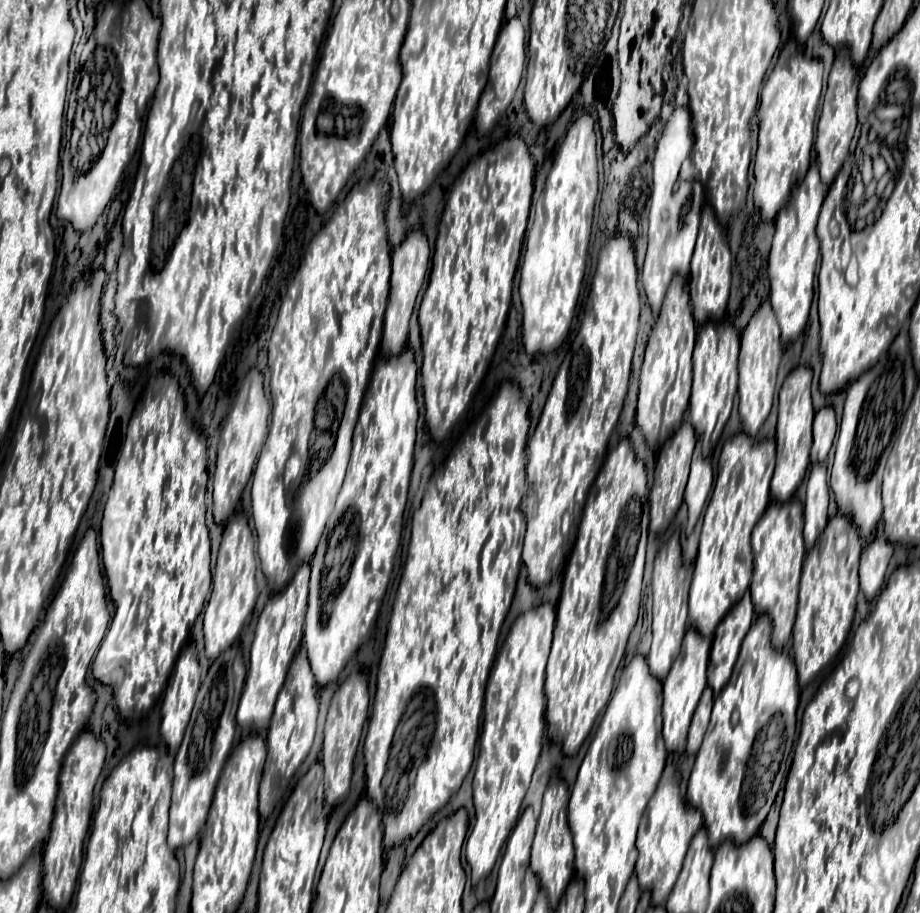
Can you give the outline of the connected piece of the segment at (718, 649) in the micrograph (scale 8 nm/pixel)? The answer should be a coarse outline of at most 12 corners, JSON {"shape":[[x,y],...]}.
{"shape":[[750,594],[718,624],[708,686],[718,696],[730,680],[754,620]]}

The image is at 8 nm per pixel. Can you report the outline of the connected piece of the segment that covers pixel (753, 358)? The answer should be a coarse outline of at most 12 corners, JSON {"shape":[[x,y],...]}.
{"shape":[[764,302],[742,332],[740,416],[756,436],[770,414],[782,358]]}

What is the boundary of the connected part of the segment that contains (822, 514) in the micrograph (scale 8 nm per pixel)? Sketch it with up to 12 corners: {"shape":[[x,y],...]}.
{"shape":[[812,464],[804,542],[812,550],[828,524],[826,464]]}

